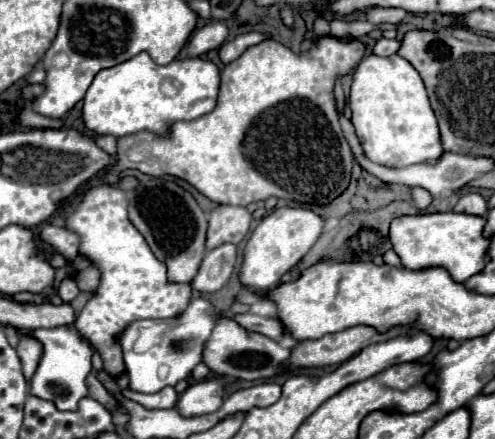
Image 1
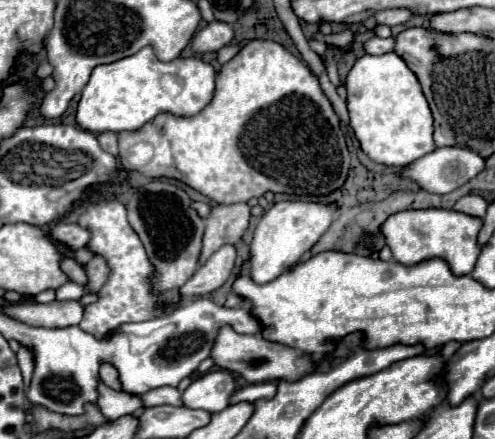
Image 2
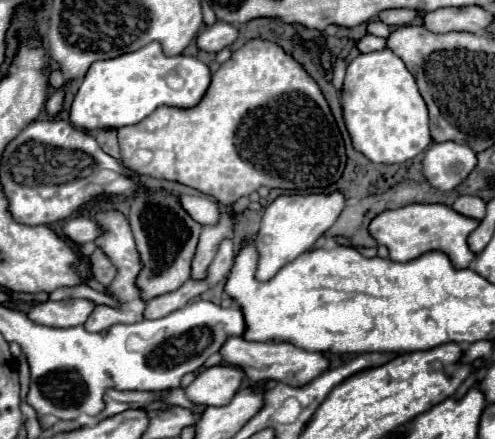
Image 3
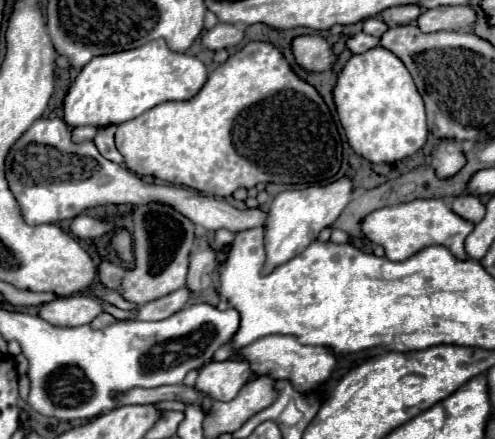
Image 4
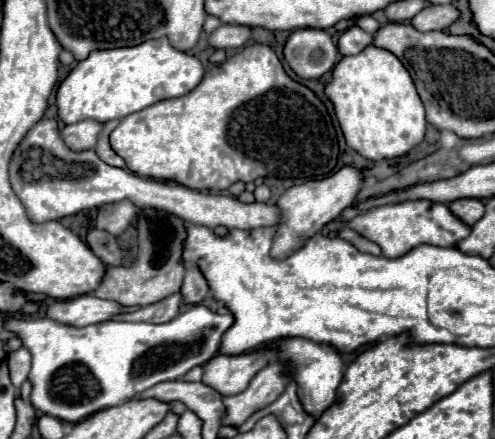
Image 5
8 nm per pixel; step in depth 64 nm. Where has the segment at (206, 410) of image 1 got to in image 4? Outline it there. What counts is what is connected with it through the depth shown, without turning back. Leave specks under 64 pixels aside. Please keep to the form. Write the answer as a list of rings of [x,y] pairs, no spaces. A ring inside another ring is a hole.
[[[230,358],[222,362],[210,362],[200,368],[196,388],[208,394],[212,400],[232,400],[242,386],[254,376],[248,360]]]

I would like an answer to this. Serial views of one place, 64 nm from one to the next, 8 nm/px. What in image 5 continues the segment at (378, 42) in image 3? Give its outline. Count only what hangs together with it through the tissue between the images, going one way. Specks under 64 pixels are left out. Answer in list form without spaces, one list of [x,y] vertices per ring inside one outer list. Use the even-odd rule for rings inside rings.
[[[352,26],[352,28],[346,28],[346,30],[340,34],[338,50],[340,50],[342,56],[352,56],[352,54],[362,52],[370,42],[372,42],[372,34],[364,32],[364,30],[358,28],[358,26]]]

